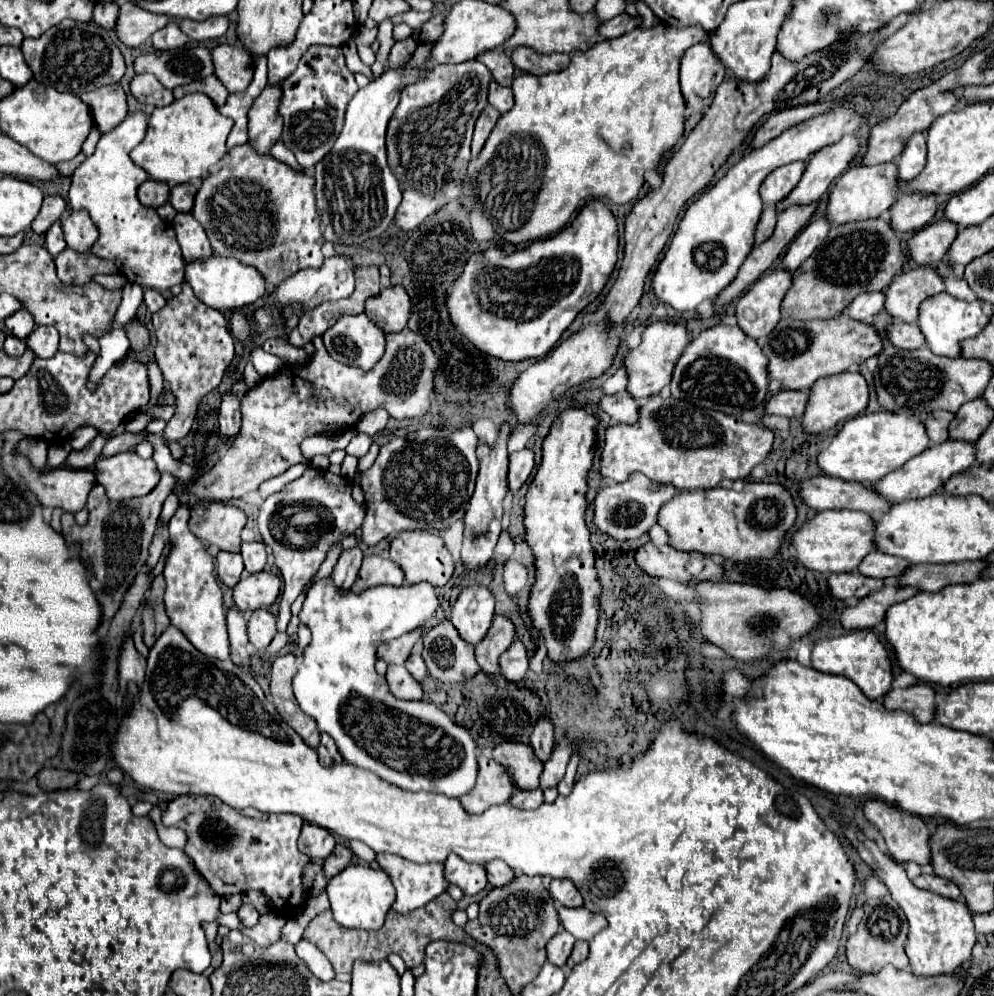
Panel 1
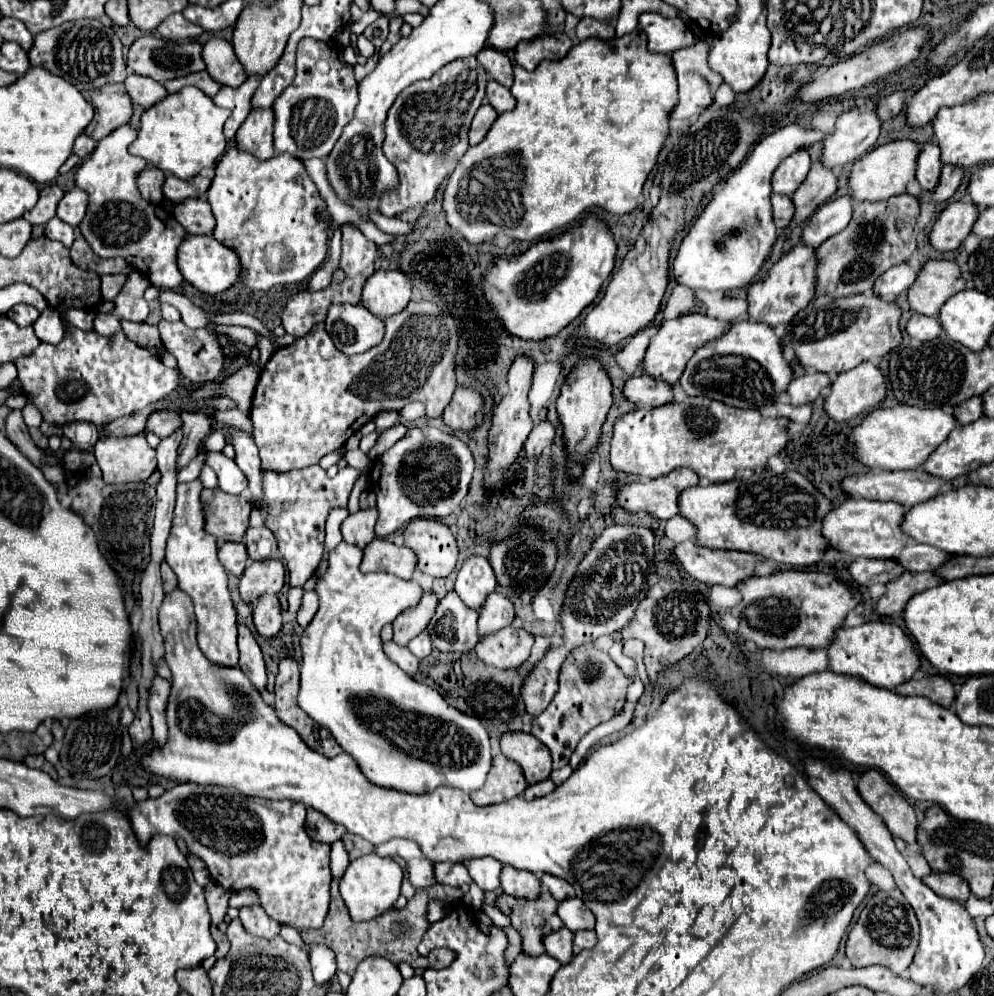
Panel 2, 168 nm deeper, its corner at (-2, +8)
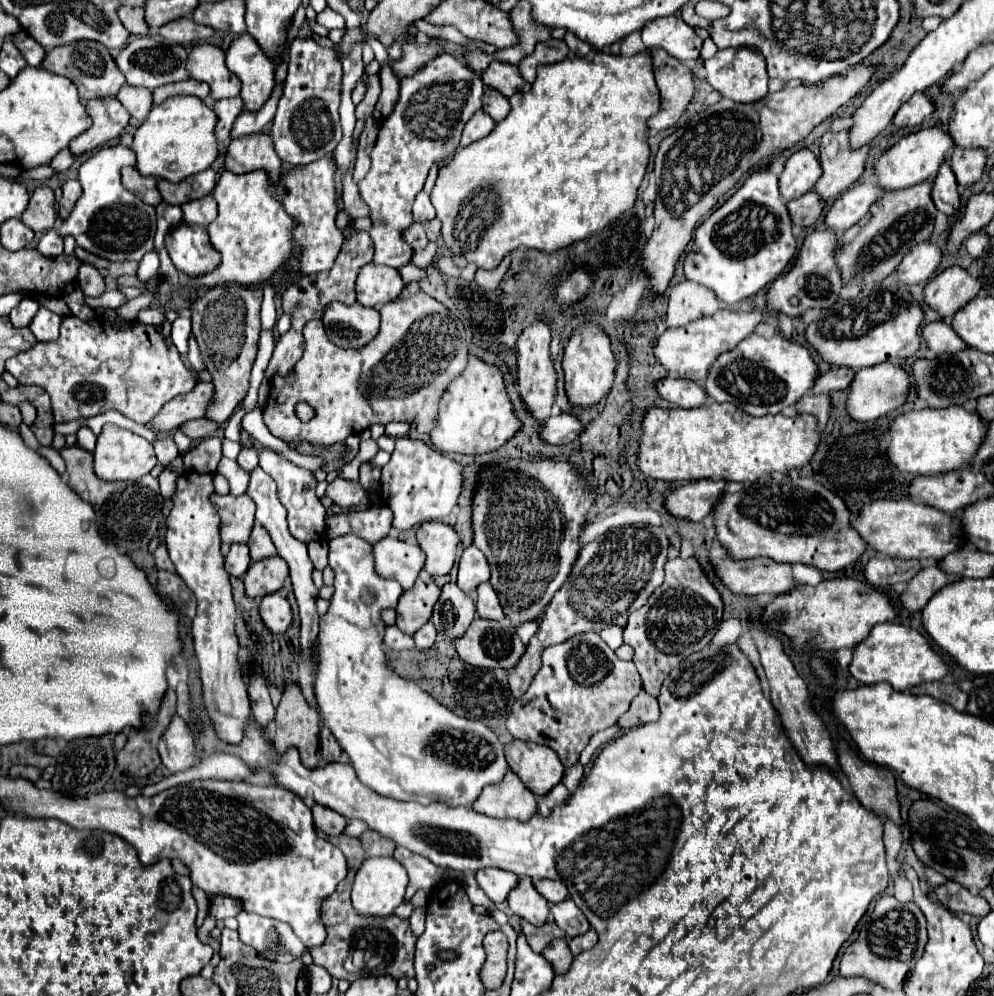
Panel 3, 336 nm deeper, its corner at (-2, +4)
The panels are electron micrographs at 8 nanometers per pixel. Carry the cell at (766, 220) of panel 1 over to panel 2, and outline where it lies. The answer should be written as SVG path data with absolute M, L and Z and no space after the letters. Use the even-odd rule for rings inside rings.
M773 194L771 204L773 204L773 222L775 222L777 230L783 230L793 218L791 198L785 194Z

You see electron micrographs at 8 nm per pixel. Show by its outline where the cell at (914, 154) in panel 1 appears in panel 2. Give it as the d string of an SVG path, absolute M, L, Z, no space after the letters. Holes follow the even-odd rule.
M925 142L919 158L917 158L917 182L921 184L923 190L933 190L933 186L937 186L939 174L941 174L941 160L939 160L939 148L931 142Z

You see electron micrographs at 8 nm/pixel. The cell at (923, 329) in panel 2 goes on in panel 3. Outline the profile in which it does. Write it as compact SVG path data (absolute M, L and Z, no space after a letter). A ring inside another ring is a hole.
M933 322L933 324L927 324L923 328L923 336L929 344L929 348L935 352L935 354L957 354L965 348L969 348L959 336L957 332L945 324L945 322Z

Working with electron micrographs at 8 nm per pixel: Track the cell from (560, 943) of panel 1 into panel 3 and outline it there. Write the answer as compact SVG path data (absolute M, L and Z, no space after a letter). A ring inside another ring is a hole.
M553 940L543 952L543 958L553 966L555 974L565 974L571 966L571 960L573 960L573 954L569 952L569 946L567 946L567 940Z

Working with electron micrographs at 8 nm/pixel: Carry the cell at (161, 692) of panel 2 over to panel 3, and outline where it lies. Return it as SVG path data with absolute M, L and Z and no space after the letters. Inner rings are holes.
M173 716L165 736L159 744L159 754L163 758L163 764L169 768L171 774L189 770L199 764L199 756L195 750L195 740L183 722L183 718Z

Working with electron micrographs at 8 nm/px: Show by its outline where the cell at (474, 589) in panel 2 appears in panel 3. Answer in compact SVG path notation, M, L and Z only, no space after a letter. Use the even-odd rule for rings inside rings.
M467 546L459 560L459 578L457 584L463 592L471 594L481 582L489 580L489 564L483 552L475 546Z

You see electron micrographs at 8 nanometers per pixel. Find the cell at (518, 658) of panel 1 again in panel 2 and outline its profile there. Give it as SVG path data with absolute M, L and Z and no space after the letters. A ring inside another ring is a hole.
M507 626L491 636L479 638L477 656L495 668L519 668L529 660L533 636L525 628Z

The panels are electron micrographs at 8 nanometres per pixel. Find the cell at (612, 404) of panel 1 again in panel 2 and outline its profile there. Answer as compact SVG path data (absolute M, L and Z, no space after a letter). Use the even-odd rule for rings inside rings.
M649 376L627 380L623 386L623 396L637 406L661 406L673 400L671 386L667 386L665 382L653 380Z

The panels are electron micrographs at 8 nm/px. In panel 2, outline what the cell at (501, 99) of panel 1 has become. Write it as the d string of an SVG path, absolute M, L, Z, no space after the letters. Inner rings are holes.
M489 80L489 82L487 82L487 98L489 98L489 104L491 104L499 114L515 108L515 100L513 100L511 90L505 88L505 86L501 86L501 84L495 82L495 80Z

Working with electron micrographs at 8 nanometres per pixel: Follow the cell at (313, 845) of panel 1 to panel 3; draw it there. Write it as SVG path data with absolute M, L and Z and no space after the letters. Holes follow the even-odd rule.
M315 804L311 810L313 810L315 826L317 826L319 830L323 830L325 834L337 836L337 834L341 834L341 832L345 830L347 820L345 820L341 814L333 812L331 808L325 808L325 806L321 806L321 804Z

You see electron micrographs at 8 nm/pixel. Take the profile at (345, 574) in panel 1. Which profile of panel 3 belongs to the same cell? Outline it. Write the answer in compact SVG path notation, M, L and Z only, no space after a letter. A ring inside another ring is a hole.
M375 502L365 512L335 512L325 520L327 524L327 538L337 538L345 534L355 534L367 540L369 544L377 544L381 538L385 538L391 532L393 512L381 504Z

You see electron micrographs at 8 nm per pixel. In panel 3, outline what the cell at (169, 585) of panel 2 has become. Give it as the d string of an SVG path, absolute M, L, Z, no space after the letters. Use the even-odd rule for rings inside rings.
M159 544L159 548L155 550L155 564L159 570L169 570L169 572L175 572L175 566L167 554L167 548L165 544Z

